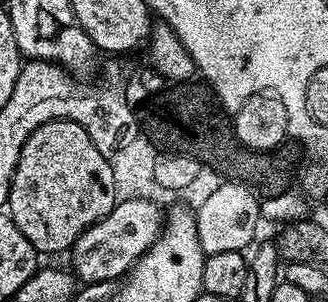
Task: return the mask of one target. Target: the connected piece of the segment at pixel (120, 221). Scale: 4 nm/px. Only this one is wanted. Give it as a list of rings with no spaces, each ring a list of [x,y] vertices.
[[[128,199],[115,204],[104,220],[92,224],[76,240],[72,251],[73,273],[83,283],[113,282],[129,275],[134,263],[145,256],[162,232],[164,214],[157,205],[157,201],[148,199]]]

